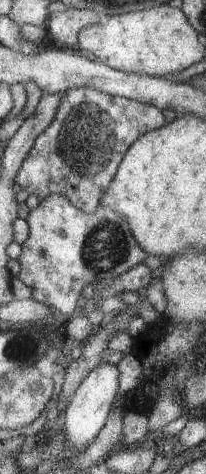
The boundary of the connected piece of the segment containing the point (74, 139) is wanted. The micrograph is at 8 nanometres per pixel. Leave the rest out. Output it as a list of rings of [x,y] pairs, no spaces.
[[[75,86],[63,92],[63,98],[59,100],[59,110],[51,126],[38,137],[36,146],[31,150],[27,160],[23,162],[19,170],[16,184],[35,194],[39,200],[43,200],[49,194],[61,194],[69,198],[79,208],[91,214],[98,209],[99,201],[109,188],[118,173],[119,162],[125,157],[127,150],[138,141],[144,133],[150,133],[165,124],[161,110],[151,104],[109,95],[85,86]]]

